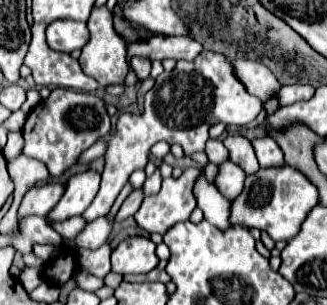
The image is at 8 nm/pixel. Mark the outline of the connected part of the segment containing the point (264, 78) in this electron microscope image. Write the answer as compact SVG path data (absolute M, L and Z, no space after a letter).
M237 59L233 61L233 67L235 67L235 75L241 79L247 91L259 97L263 103L281 89L281 83L277 81L277 77L259 61Z

